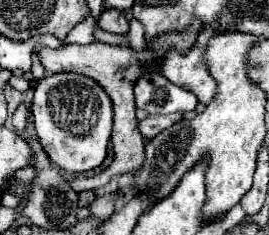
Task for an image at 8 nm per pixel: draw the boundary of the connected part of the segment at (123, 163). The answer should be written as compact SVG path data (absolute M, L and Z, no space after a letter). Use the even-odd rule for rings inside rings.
M194 25L194 29L190 29L190 33L186 33L186 37L162 37L162 41L154 41L154 51L146 49L142 55L136 55L130 47L114 47L114 45L104 45L104 43L88 43L88 45L60 45L58 49L50 49L50 47L38 47L34 49L34 55L40 57L40 63L44 65L44 69L48 73L58 73L58 71L72 71L72 73L80 73L86 75L94 81L98 81L104 91L108 93L108 97L112 99L114 105L114 129L112 129L112 149L114 149L114 159L103 172L92 177L76 177L70 182L70 186L77 193L84 190L96 190L110 181L114 175L136 175L142 165L144 165L144 139L138 131L138 121L134 115L134 83L138 81L138 77L146 75L156 57L160 57L162 47L166 49L166 45L178 45L178 49L186 49L186 45L194 43L194 33L198 33L198 25ZM142 63L148 63L148 69L142 69Z

